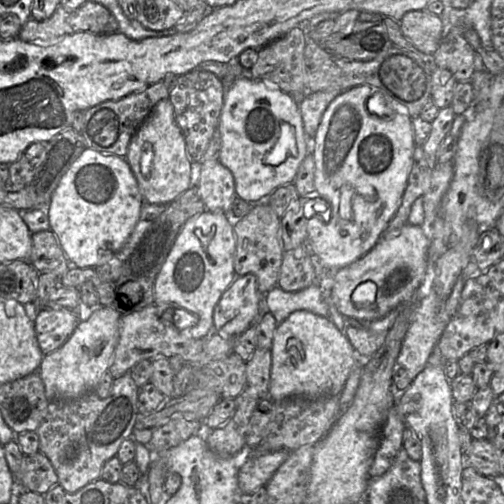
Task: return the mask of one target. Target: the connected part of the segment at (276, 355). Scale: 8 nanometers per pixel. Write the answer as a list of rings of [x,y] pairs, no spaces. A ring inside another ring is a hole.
[[[306,310],[292,312],[283,322],[277,325],[272,342],[271,355],[272,366],[268,397],[273,402],[291,397],[317,399],[338,396],[351,370],[360,360],[346,334],[340,331],[329,318]]]

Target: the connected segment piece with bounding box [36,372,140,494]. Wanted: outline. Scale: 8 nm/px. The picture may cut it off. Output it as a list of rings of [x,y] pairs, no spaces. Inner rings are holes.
[[[128,372],[114,379],[111,392],[105,399],[101,399],[95,392],[91,392],[71,401],[49,401],[46,415],[36,430],[39,437],[39,451],[51,462],[58,476],[58,484],[66,493],[75,493],[87,484],[100,479],[104,464],[109,459],[116,457],[118,449],[125,439],[131,438],[139,414],[139,390]]]

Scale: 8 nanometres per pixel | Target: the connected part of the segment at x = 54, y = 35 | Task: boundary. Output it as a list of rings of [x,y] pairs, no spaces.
[[[86,1],[72,12],[59,5],[47,19],[30,18],[23,26],[18,38],[25,42],[53,42],[58,38],[78,32],[96,35],[119,32],[113,14],[97,2]]]

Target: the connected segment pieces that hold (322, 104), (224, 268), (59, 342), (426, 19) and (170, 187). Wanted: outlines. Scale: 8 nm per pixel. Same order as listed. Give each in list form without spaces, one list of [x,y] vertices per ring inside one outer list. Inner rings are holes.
[[[323,91],[310,93],[305,96],[299,104],[304,131],[309,142],[313,142],[323,113],[329,104],[342,92],[345,91]]]
[[[208,210],[188,219],[177,235],[154,285],[158,318],[169,307],[180,307],[198,316],[195,326],[180,331],[194,339],[205,339],[213,332],[213,311],[237,275],[234,270],[236,237],[225,212]]]
[[[42,308],[34,314],[36,338],[43,355],[59,349],[72,335],[80,319],[69,308]]]
[[[426,10],[406,13],[399,24],[404,37],[424,54],[434,55],[445,36],[444,20]]]
[[[169,99],[159,101],[131,138],[125,156],[145,203],[169,204],[194,185],[196,166],[190,161],[184,137]]]

